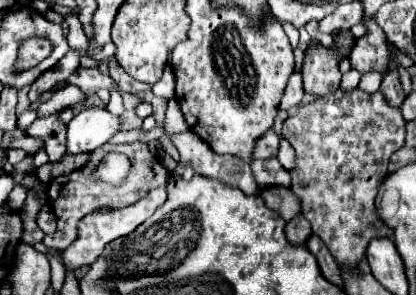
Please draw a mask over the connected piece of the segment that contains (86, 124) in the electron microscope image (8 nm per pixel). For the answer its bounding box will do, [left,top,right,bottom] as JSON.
[68,106,122,152]

